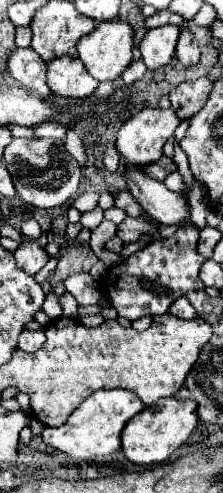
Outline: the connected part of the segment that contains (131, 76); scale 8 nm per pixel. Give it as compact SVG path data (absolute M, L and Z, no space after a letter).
M134 60L134 62L128 66L128 70L122 74L122 80L124 80L126 84L132 84L132 82L140 80L140 78L144 76L144 72L146 72L144 62L142 62L142 60Z

